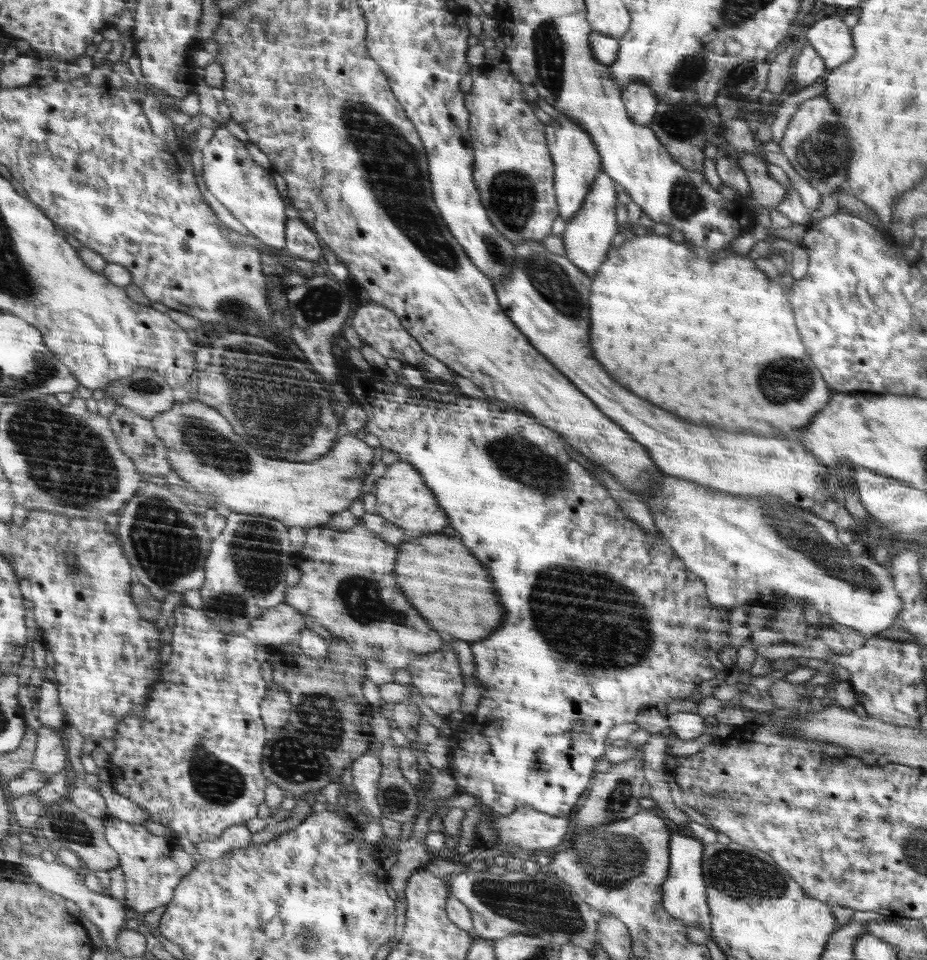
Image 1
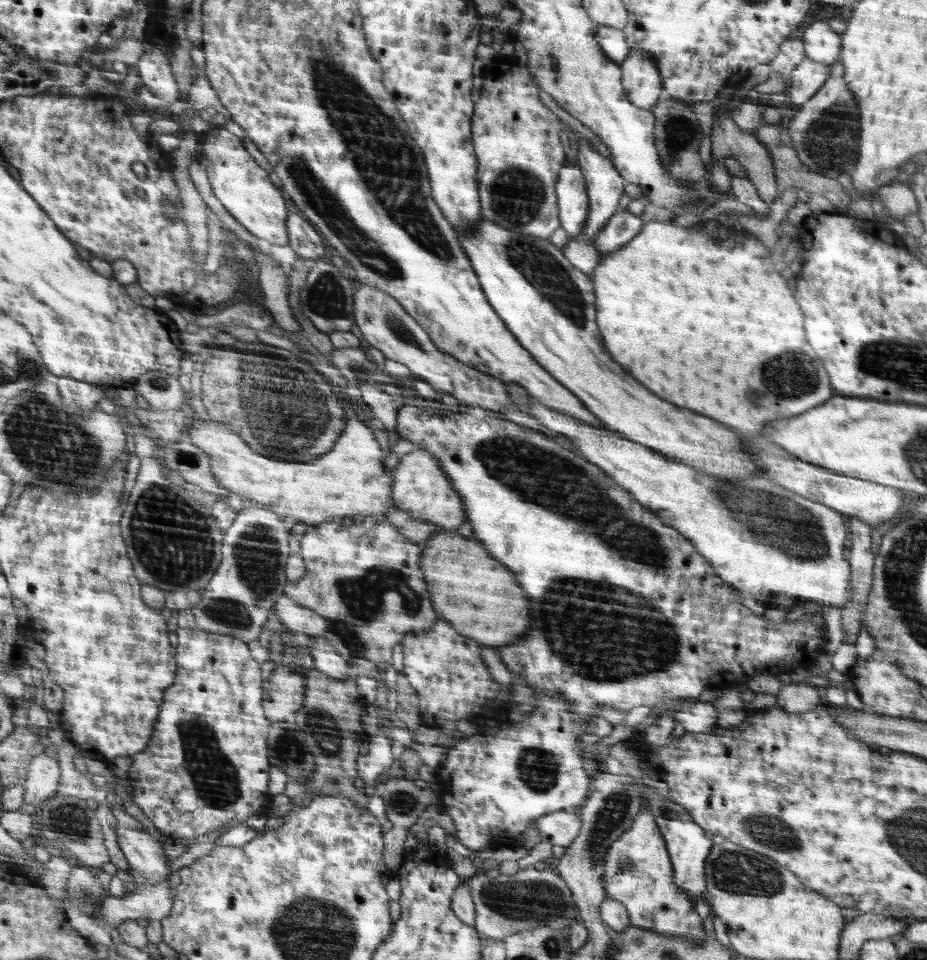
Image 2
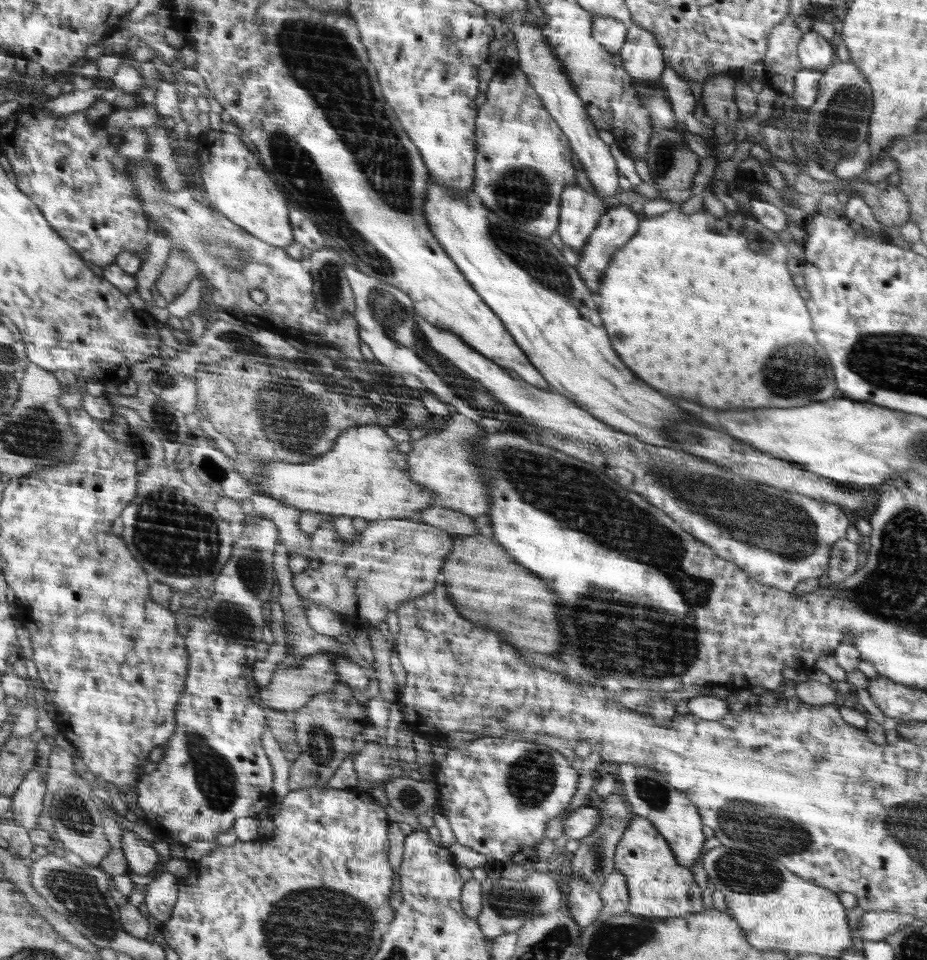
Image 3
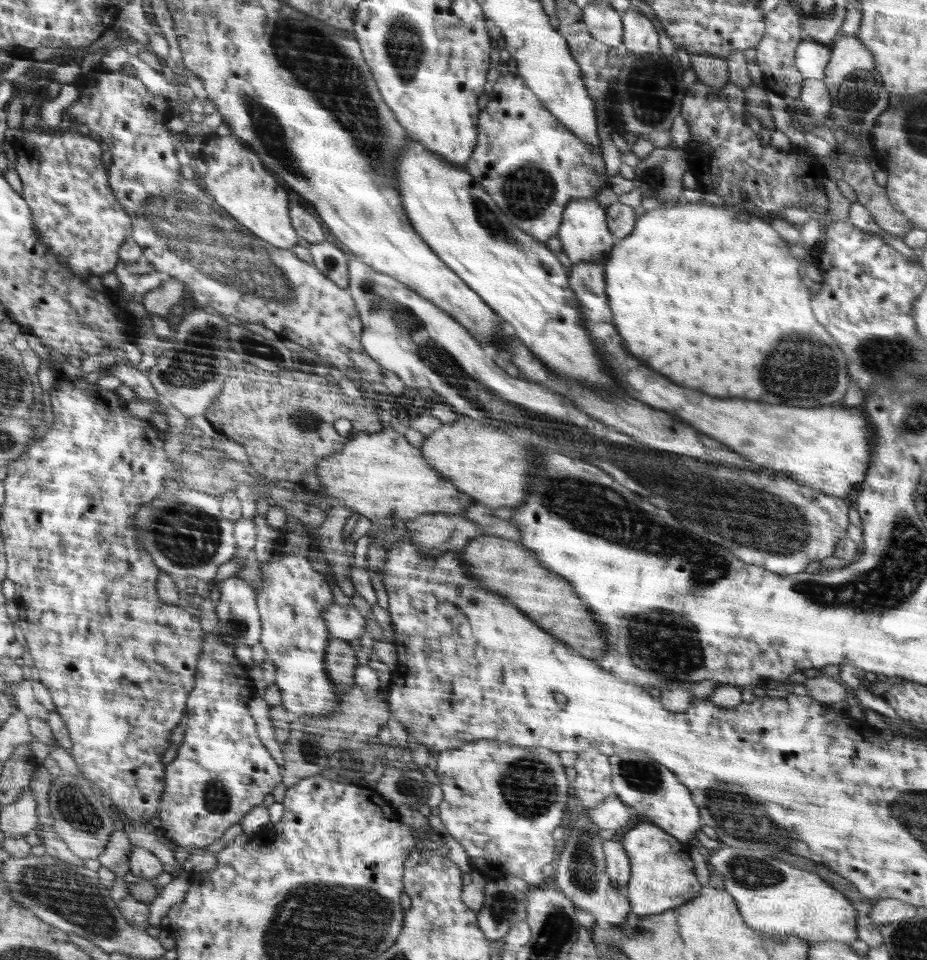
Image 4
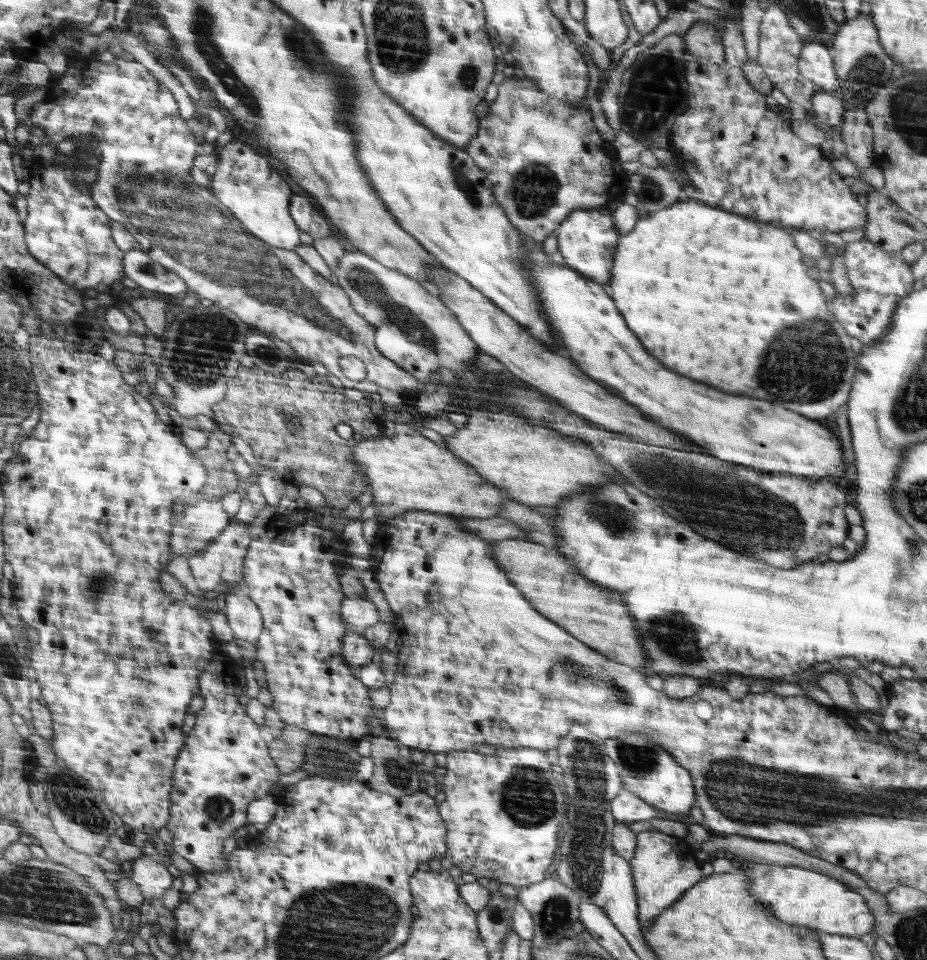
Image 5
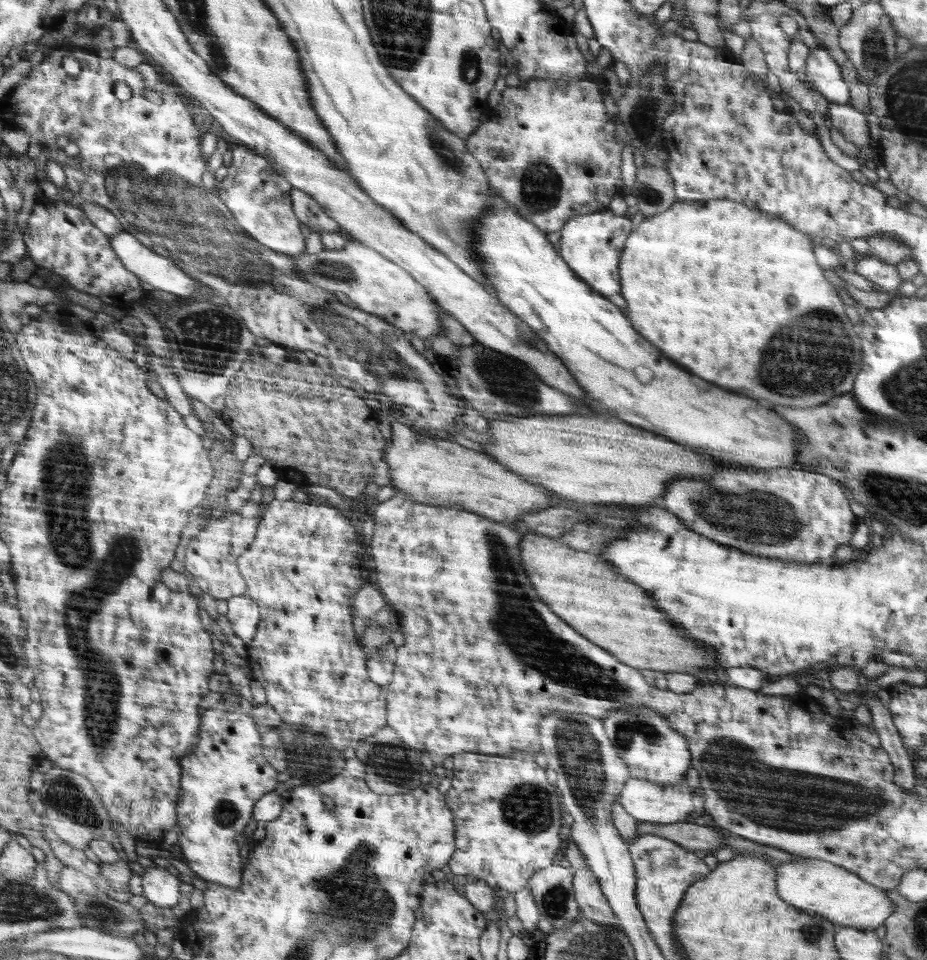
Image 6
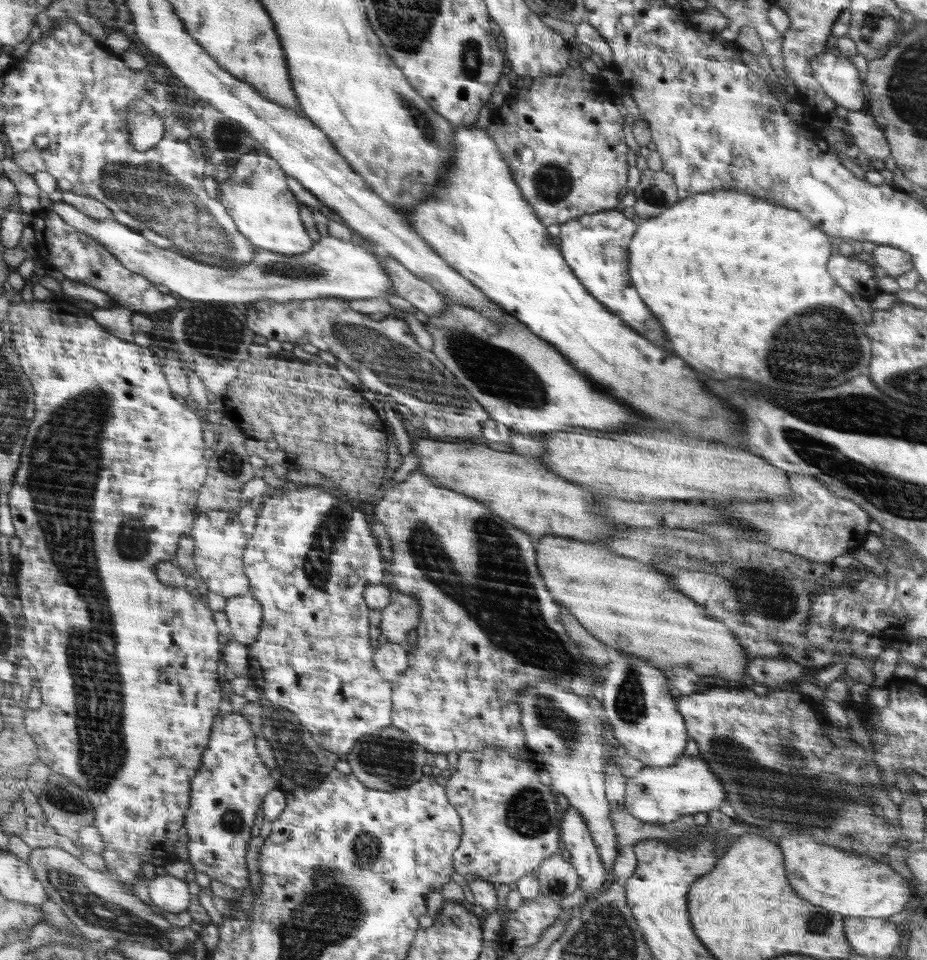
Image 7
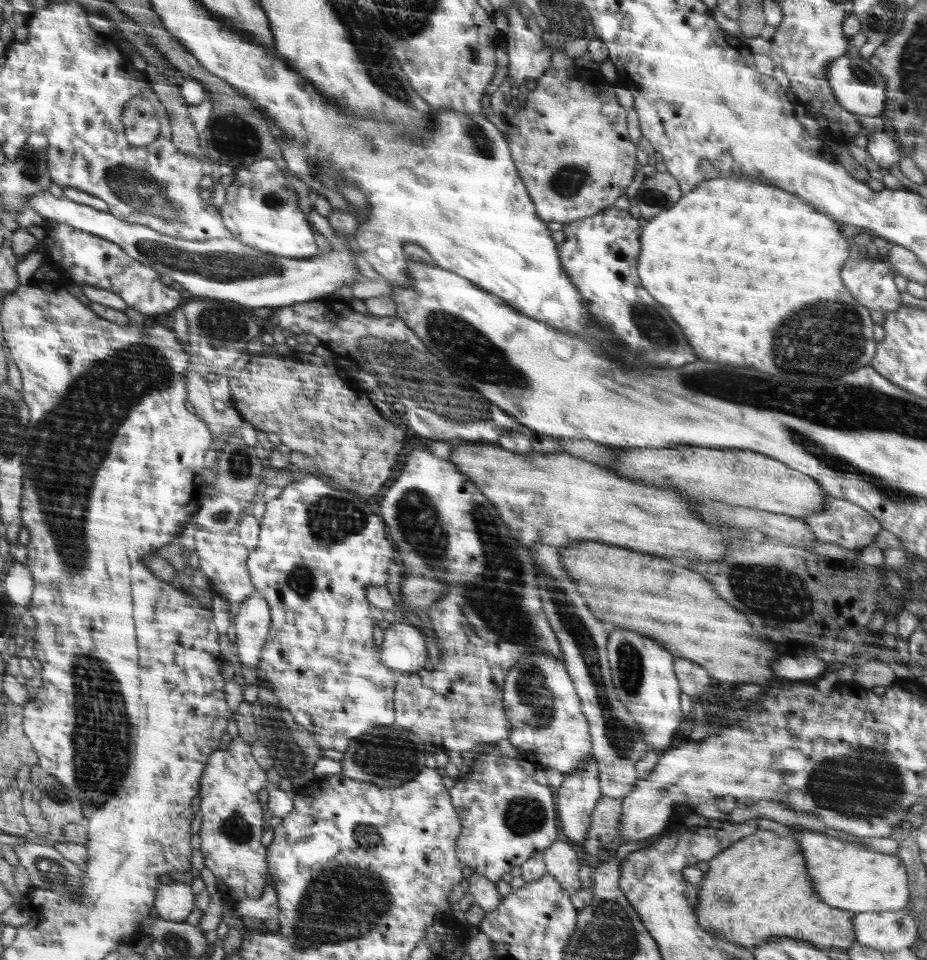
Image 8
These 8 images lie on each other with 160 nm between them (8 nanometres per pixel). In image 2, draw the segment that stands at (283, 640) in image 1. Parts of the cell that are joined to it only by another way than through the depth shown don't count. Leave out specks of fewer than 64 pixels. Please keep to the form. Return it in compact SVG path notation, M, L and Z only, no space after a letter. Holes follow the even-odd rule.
M281 596L278 599L275 604L275 611L280 622L294 633L301 632L311 637L318 637L328 630L325 618L298 604L289 596Z

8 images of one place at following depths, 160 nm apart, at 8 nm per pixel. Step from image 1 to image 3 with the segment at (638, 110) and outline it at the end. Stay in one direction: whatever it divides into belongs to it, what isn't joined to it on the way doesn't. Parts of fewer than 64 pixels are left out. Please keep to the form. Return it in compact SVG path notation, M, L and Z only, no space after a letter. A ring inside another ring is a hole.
M629 22L627 37L619 52L624 70L633 80L659 80L666 61L654 35Z

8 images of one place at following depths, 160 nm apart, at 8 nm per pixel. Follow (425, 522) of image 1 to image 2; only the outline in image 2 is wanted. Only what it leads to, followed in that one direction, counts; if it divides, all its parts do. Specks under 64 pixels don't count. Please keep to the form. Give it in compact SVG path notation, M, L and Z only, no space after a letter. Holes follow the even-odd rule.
M414 449L405 454L394 468L395 483L392 486L392 497L395 508L409 512L414 518L421 518L437 524L439 528L455 532L462 523L467 522L465 505L461 496L453 488L449 477L437 461L437 457L428 450Z

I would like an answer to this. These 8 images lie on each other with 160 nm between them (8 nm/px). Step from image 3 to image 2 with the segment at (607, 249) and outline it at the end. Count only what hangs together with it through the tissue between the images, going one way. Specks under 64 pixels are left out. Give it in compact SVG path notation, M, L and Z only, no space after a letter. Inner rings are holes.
M619 209L610 217L607 226L592 239L592 242L589 242L589 245L596 247L603 257L633 240L641 232L643 225L638 215Z

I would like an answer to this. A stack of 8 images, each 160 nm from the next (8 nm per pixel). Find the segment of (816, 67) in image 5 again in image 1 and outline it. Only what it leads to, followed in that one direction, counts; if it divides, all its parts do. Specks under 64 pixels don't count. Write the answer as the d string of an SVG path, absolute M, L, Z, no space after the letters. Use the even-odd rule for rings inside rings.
M827 16L816 21L804 29L800 38L817 50L830 71L848 62L855 53L851 29L843 16Z

